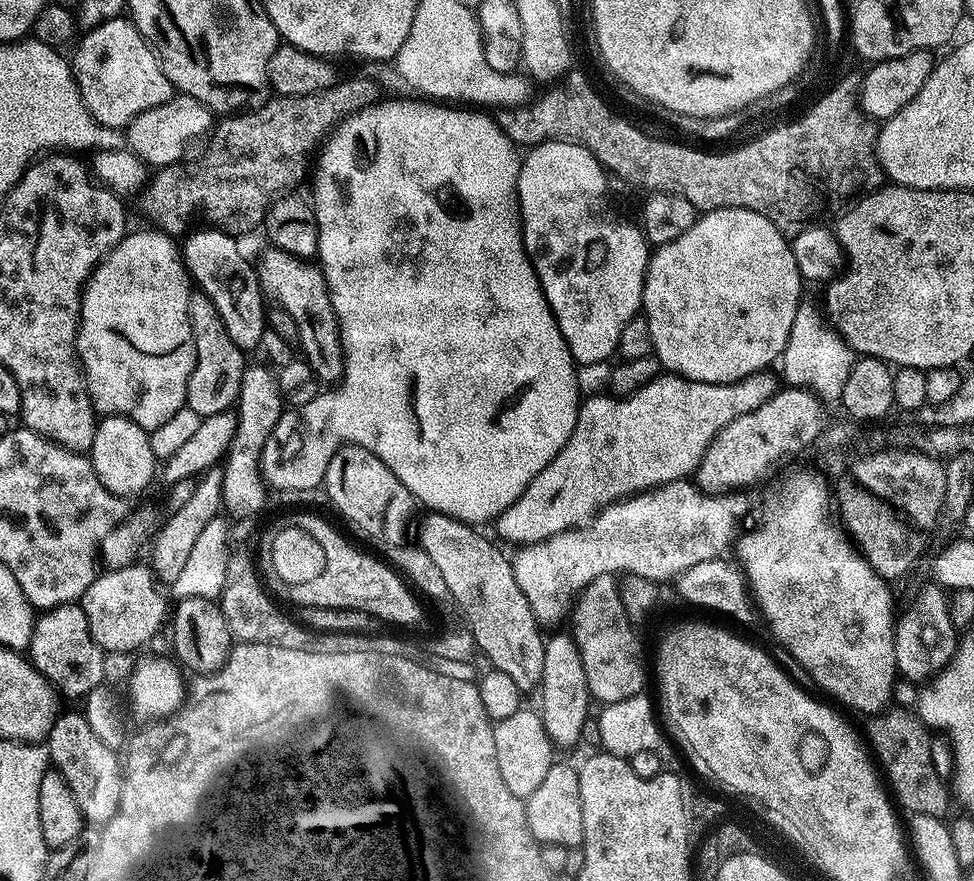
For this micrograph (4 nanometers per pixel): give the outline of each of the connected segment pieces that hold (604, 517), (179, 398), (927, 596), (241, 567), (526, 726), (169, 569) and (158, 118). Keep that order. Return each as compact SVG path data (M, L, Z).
M685 478L683 480L675 480L669 484L660 484L656 488L650 488L646 492L638 492L635 496L627 496L625 500L618 500L614 504L608 504L604 508L601 508L591 521L586 524L581 524L578 528L571 528L566 530L562 534L554 534L550 538L546 538L542 542L534 542L533 544L523 545L519 549L520 552L517 556L511 557L512 570L514 572L514 578L518 582L518 586L522 590L522 594L526 596L526 602L530 602L530 610L536 615L537 621L541 625L547 626L547 624L556 624L560 619L569 615L570 609L573 607L574 601L577 596L583 592L584 587L590 582L594 582L594 578L599 576L610 576L613 574L627 574L633 572L638 574L642 578L650 578L657 582L663 582L663 580L672 580L675 578L683 577L686 570L690 570L690 566L698 566L698 562L710 562L711 560L723 557L724 551L729 551L730 543L737 535L736 526L739 524L740 519L748 512L748 500L744 494L725 494L723 496L711 496L705 492L701 492L696 487L695 483L691 479Z
M129 231L123 240L119 240L105 254L95 270L88 275L88 281L85 282L80 293L80 319L76 330L76 359L80 362L80 370L84 374L84 385L88 387L88 396L92 400L93 408L101 417L128 416L134 422L138 422L138 426L142 426L149 434L158 426L162 426L162 422L174 418L174 414L178 414L178 410L182 410L186 406L188 379L194 370L194 362L196 361L196 347L192 341L192 327L188 317L188 307L194 288L190 283L188 269L184 267L181 245L166 232L151 231Z
M931 582L908 604L908 609L896 617L896 633L894 634L894 658L896 670L901 677L908 680L927 682L936 676L950 663L956 653L958 630L954 622L950 622L948 597L945 589Z
M231 551L227 560L226 581L220 591L218 603L233 641L250 645L280 646L282 650L300 650L312 653L312 644L320 640L320 633L307 629L298 620L282 616L269 596L262 590L248 553Z
M522 706L510 718L495 721L494 750L498 758L498 770L502 774L502 782L506 782L510 794L526 798L538 790L538 785L545 780L550 766L554 763L554 745L546 734L543 715L539 711L531 712L528 706Z
M223 467L209 468L196 480L194 494L190 494L190 499L177 512L172 512L165 524L163 521L157 527L150 541L150 552L152 548L150 571L161 585L171 586L176 581L178 573L182 571L184 563L186 563L186 558L190 558L190 550L194 548L194 542L198 540L198 534L202 534L202 530L206 526L214 523L219 517L216 515L221 515L222 501L224 499L222 494L223 477Z
M174 94L162 106L154 106L150 110L142 110L129 122L126 129L126 147L133 152L145 166L159 170L168 164L175 164L181 159L184 147L199 136L207 137L213 131L213 109L208 108L198 98L190 98L183 94Z

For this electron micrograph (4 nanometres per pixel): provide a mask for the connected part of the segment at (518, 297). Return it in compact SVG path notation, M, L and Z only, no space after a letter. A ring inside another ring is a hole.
M424 98L416 99L418 100L381 99L345 116L323 141L318 152L320 157L317 160L315 157L310 172L310 203L316 212L318 226L316 256L340 327L344 372L338 383L327 390L321 390L314 402L306 402L306 406L298 410L285 411L278 426L274 426L272 437L266 442L260 466L265 481L271 487L273 484L273 489L303 494L323 485L326 466L339 448L346 444L357 444L390 466L394 478L398 478L398 482L410 490L417 505L425 504L425 509L441 512L463 524L484 526L480 524L487 520L488 523L495 521L520 497L528 483L554 459L562 446L566 446L566 438L574 434L574 422L582 403L582 393L576 377L578 365L566 346L566 338L562 338L562 330L558 330L558 322L546 302L538 274L530 262L528 251L524 249L518 198L518 174L522 156L517 145L513 144L497 121L495 124L487 116L487 111L473 110L468 106L449 106L444 102L429 102ZM444 180L460 184L460 192L464 192L464 196L468 196L468 204L472 204L472 220L456 224L456 220L448 220L448 216L436 208L436 200L432 200L432 188L436 188L436 184L444 184Z

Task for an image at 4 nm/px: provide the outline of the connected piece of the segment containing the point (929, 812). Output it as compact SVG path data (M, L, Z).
M892 706L875 713L869 720L872 721L868 724L866 740L875 759L885 766L887 783L895 803L899 807L901 804L912 816L947 817L950 788L945 781L945 785L940 781L940 772L936 769L935 758L932 757L934 736L921 722L919 715L915 711L907 712L904 708Z

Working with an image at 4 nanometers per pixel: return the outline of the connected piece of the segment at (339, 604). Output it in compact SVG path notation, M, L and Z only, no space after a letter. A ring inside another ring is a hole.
M302 510L294 513L286 524L289 528L306 530L306 534L310 534L310 538L316 539L318 546L322 546L322 554L326 554L326 567L318 578L313 578L311 582L287 585L290 603L297 604L301 610L333 608L339 612L364 612L377 621L389 620L392 624L412 624L419 618L417 597L400 573L381 557L380 561L378 557L355 548L323 515L319 520L312 520L312 510Z

